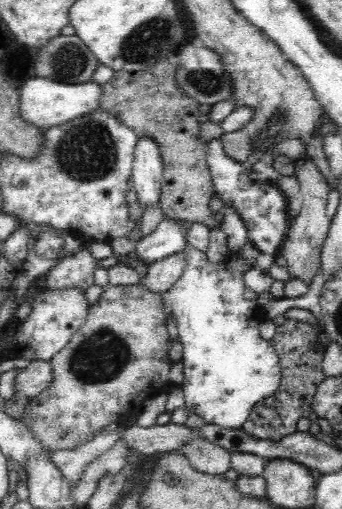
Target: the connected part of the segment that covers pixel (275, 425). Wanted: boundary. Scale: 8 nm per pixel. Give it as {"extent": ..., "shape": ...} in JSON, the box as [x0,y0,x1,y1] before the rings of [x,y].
{"extent":[242,318,326,441],"shape":[[[287,318],[284,323],[276,327],[271,340],[279,356],[281,366],[281,381],[279,387],[272,394],[271,399],[257,403],[251,411],[242,431],[255,440],[280,441],[283,437],[296,433],[297,423],[301,417],[309,417],[313,409],[311,403],[316,395],[317,386],[326,378],[322,372],[322,361],[325,349],[317,341],[317,331],[309,323]]]}

